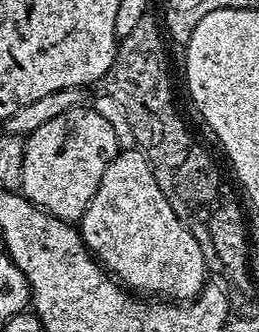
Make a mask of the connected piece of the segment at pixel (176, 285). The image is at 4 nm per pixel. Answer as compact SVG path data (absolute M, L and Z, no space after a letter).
M140 150L118 151L107 170L103 170L103 182L99 182L95 198L81 215L79 231L101 267L134 293L150 292L153 298L188 302L207 283L201 244L195 242L185 221L171 210L171 202L155 182L149 159Z

